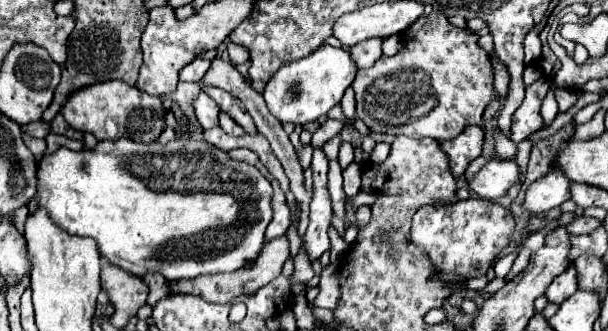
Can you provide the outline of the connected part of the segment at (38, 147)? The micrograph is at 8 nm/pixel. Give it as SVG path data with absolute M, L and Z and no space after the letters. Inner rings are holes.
M27 133L22 134L22 140L24 140L24 144L34 152L34 156L36 156L36 158L40 158L40 156L44 154L44 150L46 150L46 142L44 142L44 140L32 138L32 136L28 136Z

